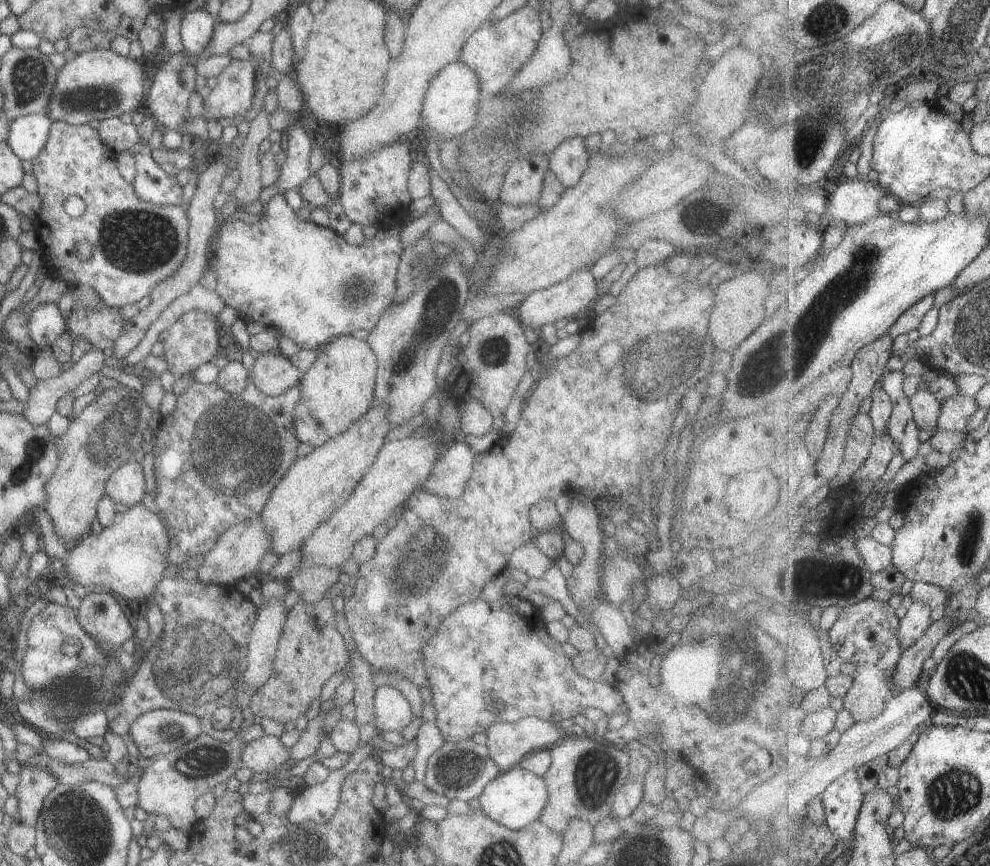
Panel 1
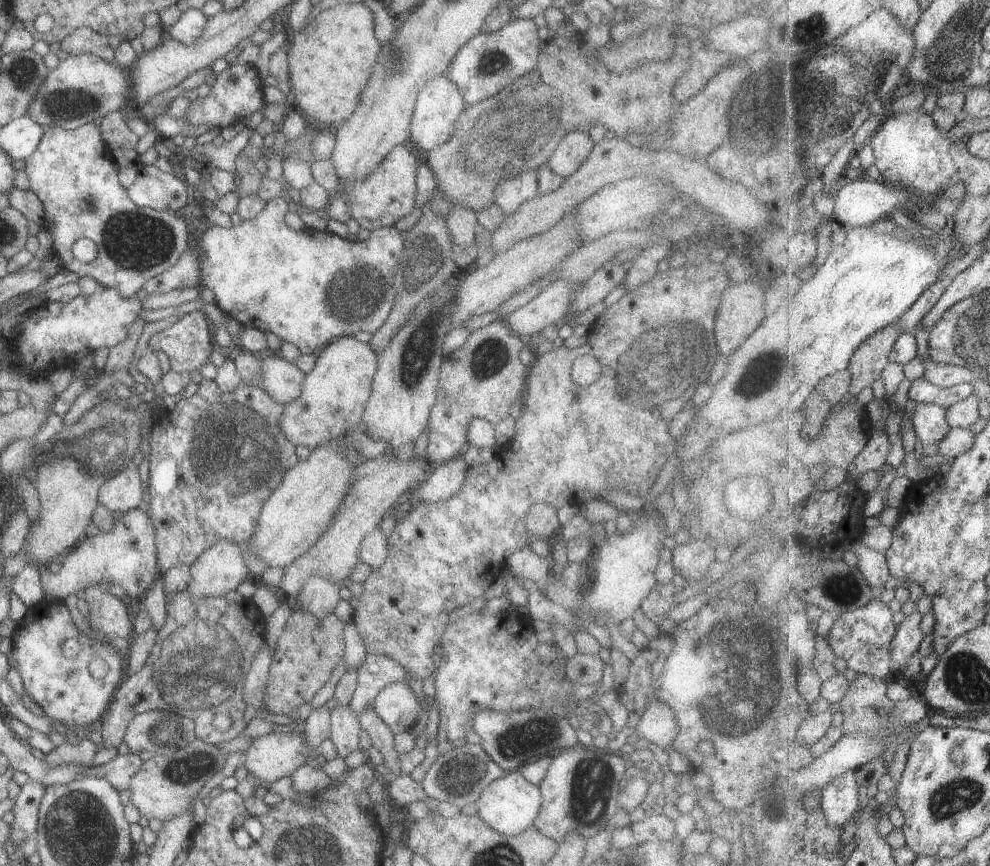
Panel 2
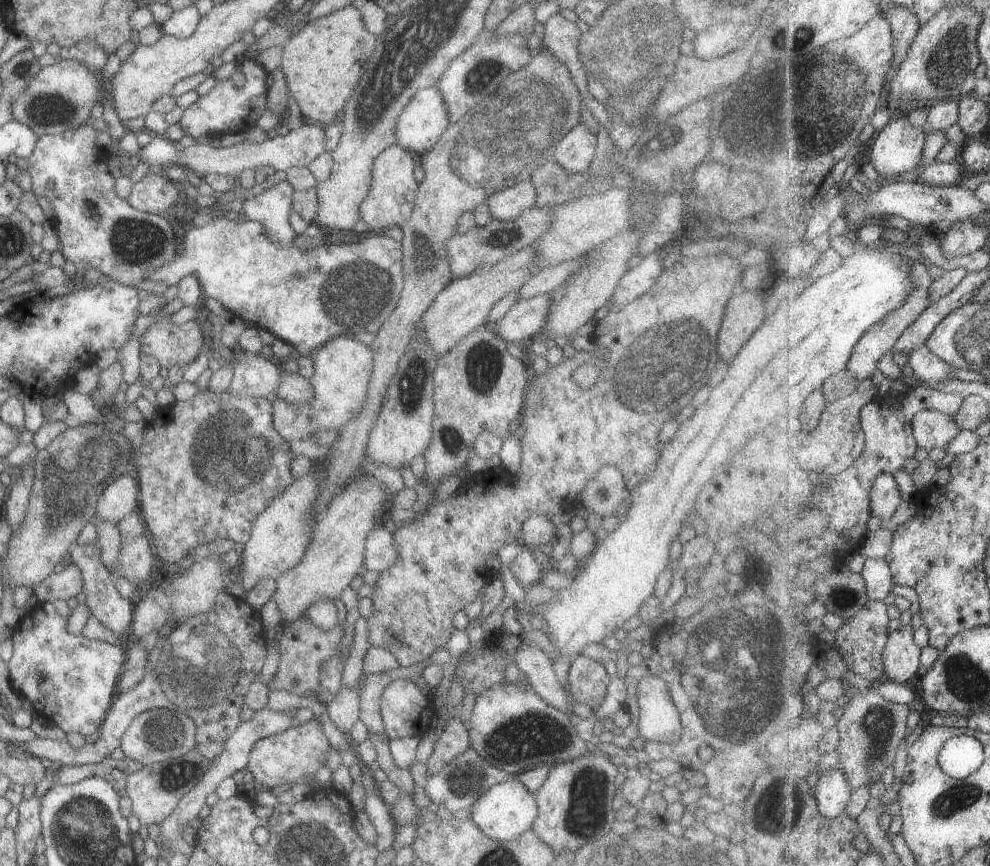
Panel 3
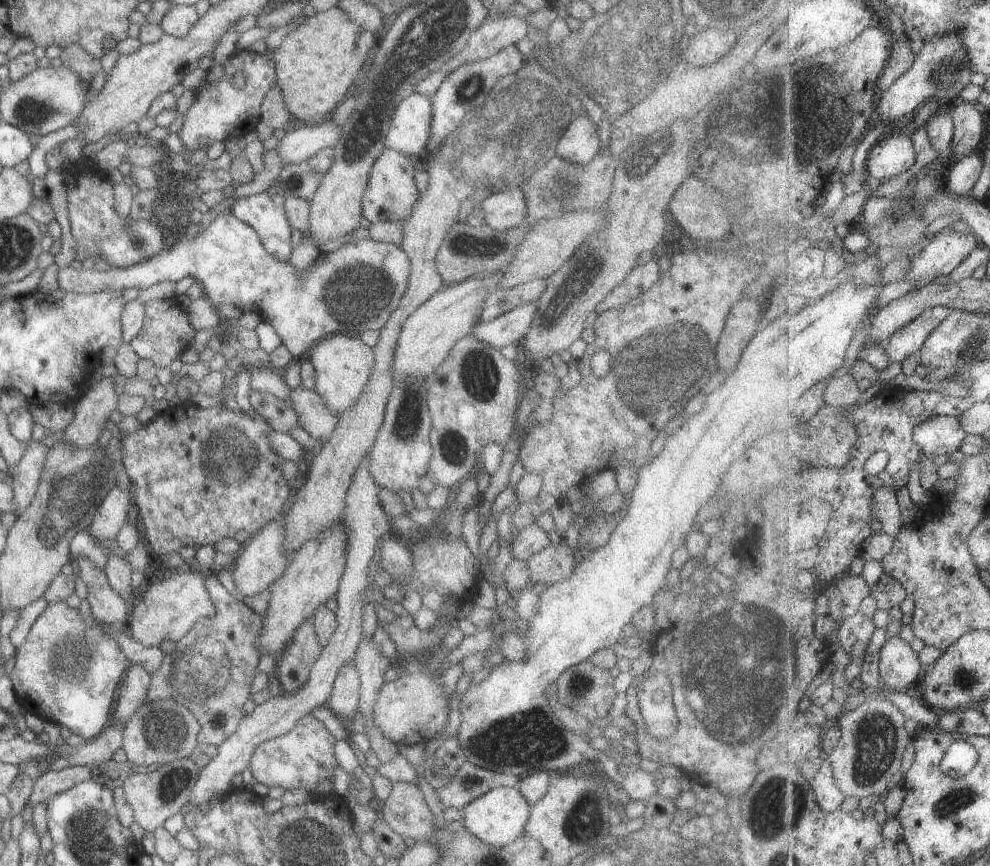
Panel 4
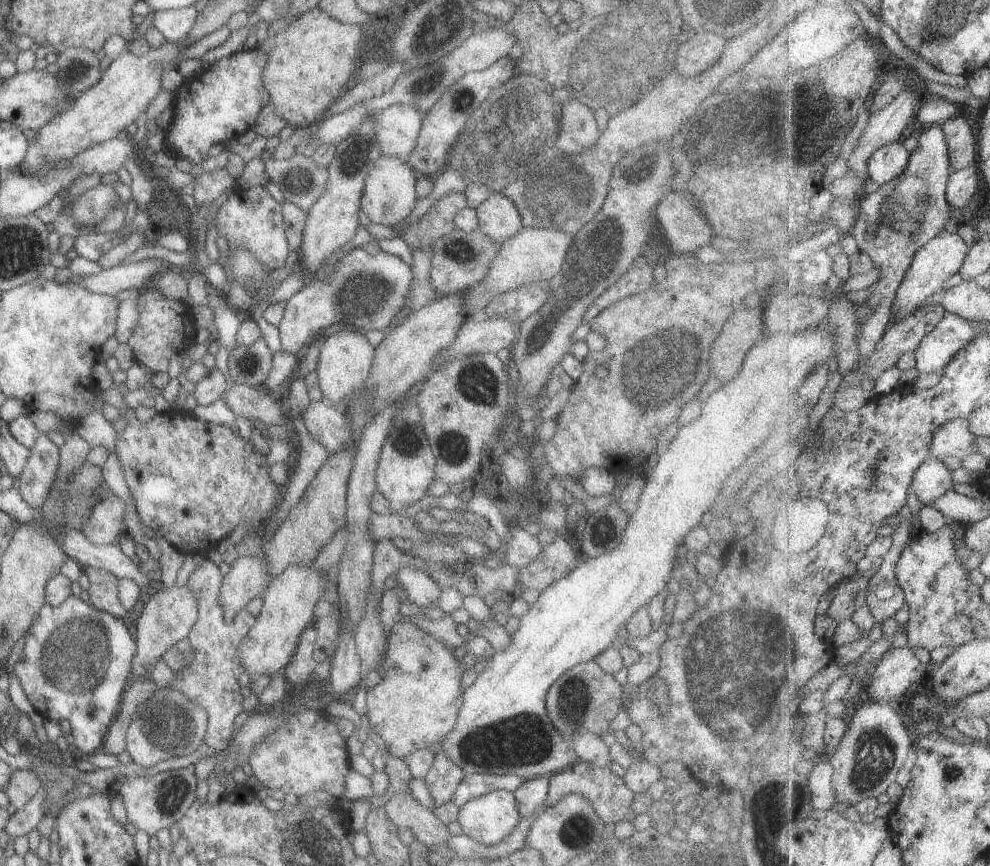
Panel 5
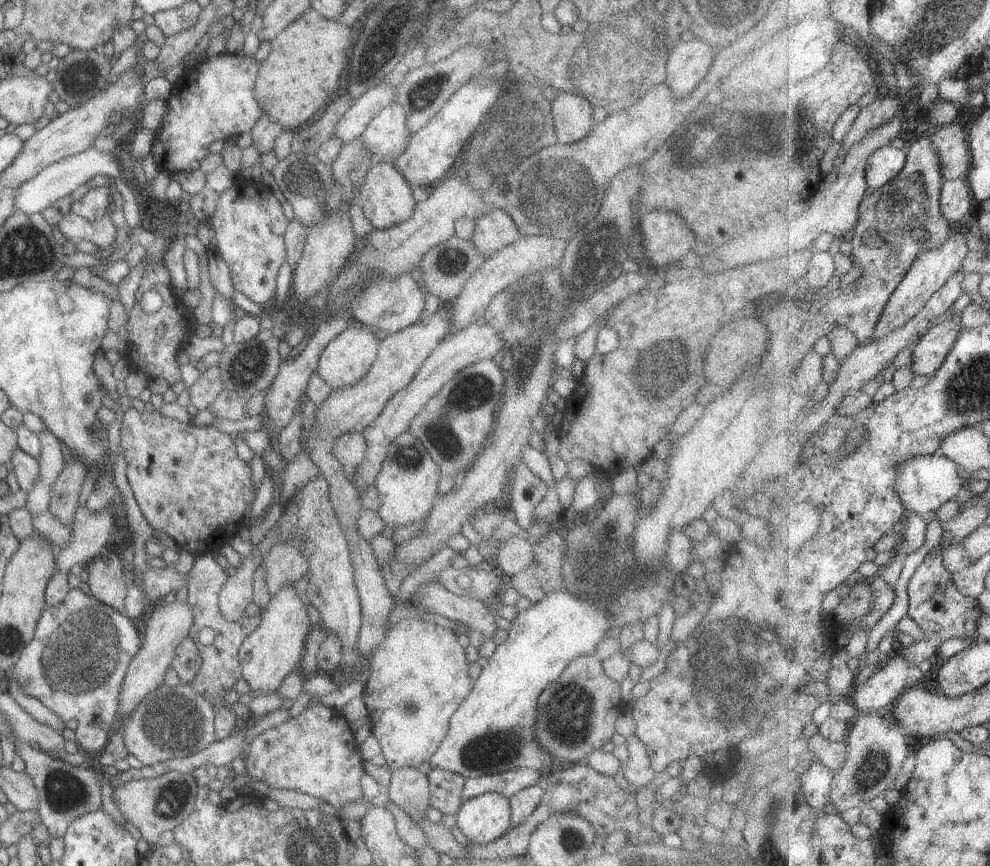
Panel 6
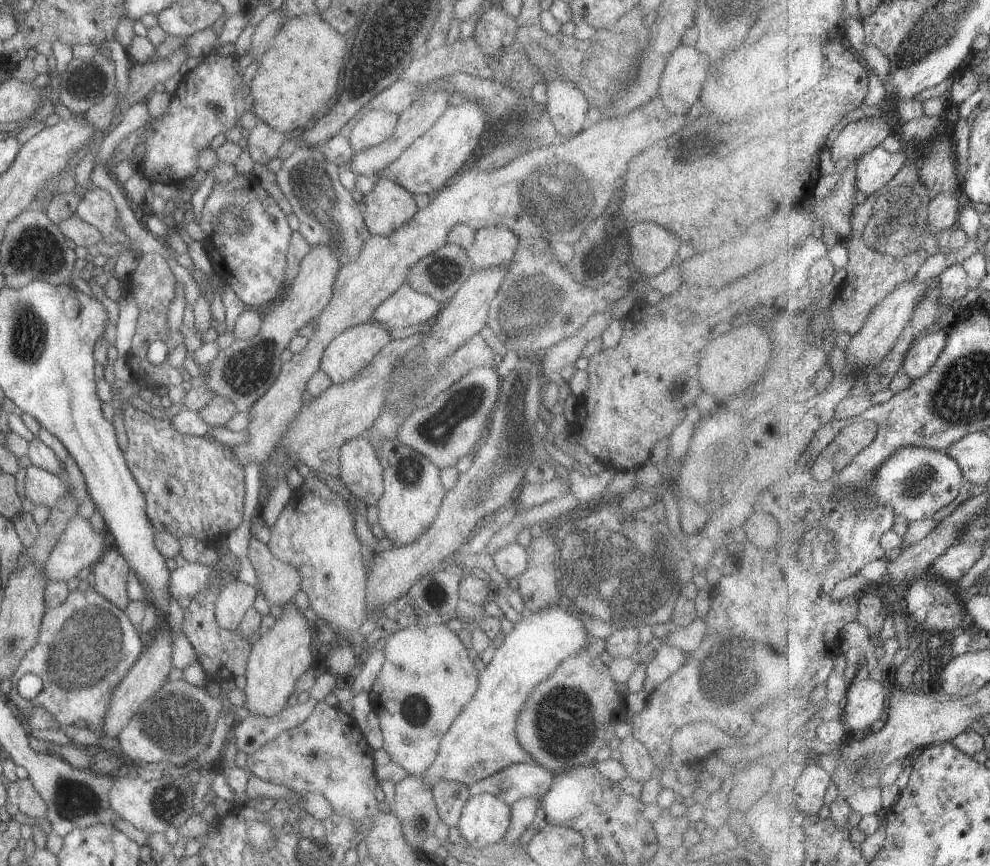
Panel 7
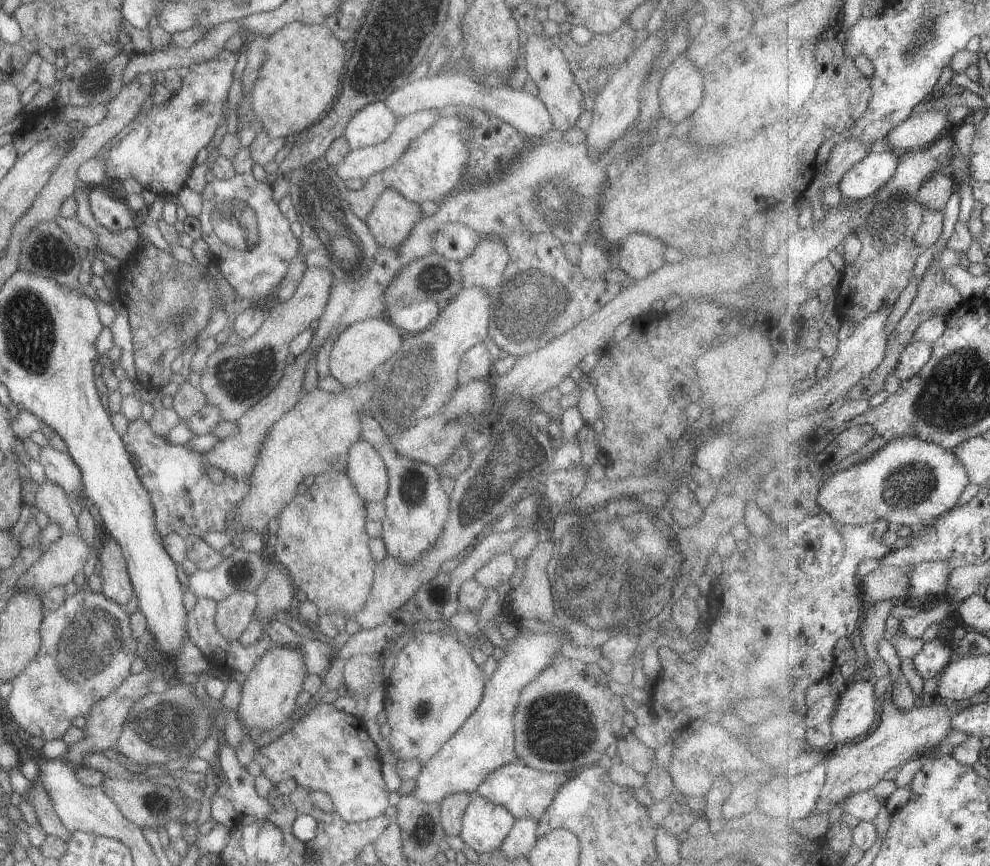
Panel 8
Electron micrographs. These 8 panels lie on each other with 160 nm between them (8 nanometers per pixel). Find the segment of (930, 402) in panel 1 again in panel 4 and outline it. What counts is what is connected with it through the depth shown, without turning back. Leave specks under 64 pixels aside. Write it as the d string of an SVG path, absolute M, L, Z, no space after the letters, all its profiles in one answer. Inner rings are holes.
M937 415L917 426L914 436L926 456L955 454L963 446L968 433L960 419Z

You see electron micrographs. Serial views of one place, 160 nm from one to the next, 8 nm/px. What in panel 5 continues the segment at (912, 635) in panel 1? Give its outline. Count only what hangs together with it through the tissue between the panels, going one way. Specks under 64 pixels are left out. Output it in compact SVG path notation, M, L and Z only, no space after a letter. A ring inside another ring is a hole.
M891 647L884 657L869 672L869 678L864 688L864 696L872 702L888 702L891 699L903 699L903 695L915 682L923 680L927 672L932 670L931 666L923 666L923 662L915 656L913 648Z

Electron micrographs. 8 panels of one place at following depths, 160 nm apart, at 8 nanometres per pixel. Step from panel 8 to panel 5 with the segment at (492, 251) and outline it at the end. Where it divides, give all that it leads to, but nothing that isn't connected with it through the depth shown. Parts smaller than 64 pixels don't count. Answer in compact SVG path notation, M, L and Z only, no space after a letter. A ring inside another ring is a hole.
M494 188L475 209L478 218L476 230L489 236L493 242L503 242L522 227L513 203Z

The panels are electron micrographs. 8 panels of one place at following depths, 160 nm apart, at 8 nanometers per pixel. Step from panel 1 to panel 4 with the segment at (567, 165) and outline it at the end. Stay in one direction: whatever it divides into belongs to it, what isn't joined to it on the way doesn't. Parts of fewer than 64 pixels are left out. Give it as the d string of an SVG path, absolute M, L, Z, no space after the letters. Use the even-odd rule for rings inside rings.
M584 113L567 123L553 148L555 156L576 165L588 163L600 149L596 125Z

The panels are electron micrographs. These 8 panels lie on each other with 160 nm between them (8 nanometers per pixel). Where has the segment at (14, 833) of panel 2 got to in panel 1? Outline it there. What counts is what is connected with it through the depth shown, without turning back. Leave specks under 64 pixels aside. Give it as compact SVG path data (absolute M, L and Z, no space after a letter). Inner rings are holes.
M22 766L18 775L19 782L13 794L18 802L14 820L33 827L39 816L42 800L58 782L47 771L33 767Z

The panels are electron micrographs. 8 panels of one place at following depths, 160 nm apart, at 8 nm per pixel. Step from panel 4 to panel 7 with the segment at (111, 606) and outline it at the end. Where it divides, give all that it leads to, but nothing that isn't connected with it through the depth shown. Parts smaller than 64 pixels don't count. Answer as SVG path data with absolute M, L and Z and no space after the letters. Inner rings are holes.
M107 548L97 562L91 566L93 586L99 596L108 600L122 611L129 600L126 595L125 582L130 574L127 561L115 548Z

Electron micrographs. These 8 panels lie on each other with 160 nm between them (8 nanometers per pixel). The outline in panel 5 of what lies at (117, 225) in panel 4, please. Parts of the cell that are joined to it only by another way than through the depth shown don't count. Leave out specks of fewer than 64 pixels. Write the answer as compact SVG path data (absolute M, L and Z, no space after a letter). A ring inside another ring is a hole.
M99 183L79 195L71 204L70 215L83 228L99 223L118 204L118 196L111 185Z

